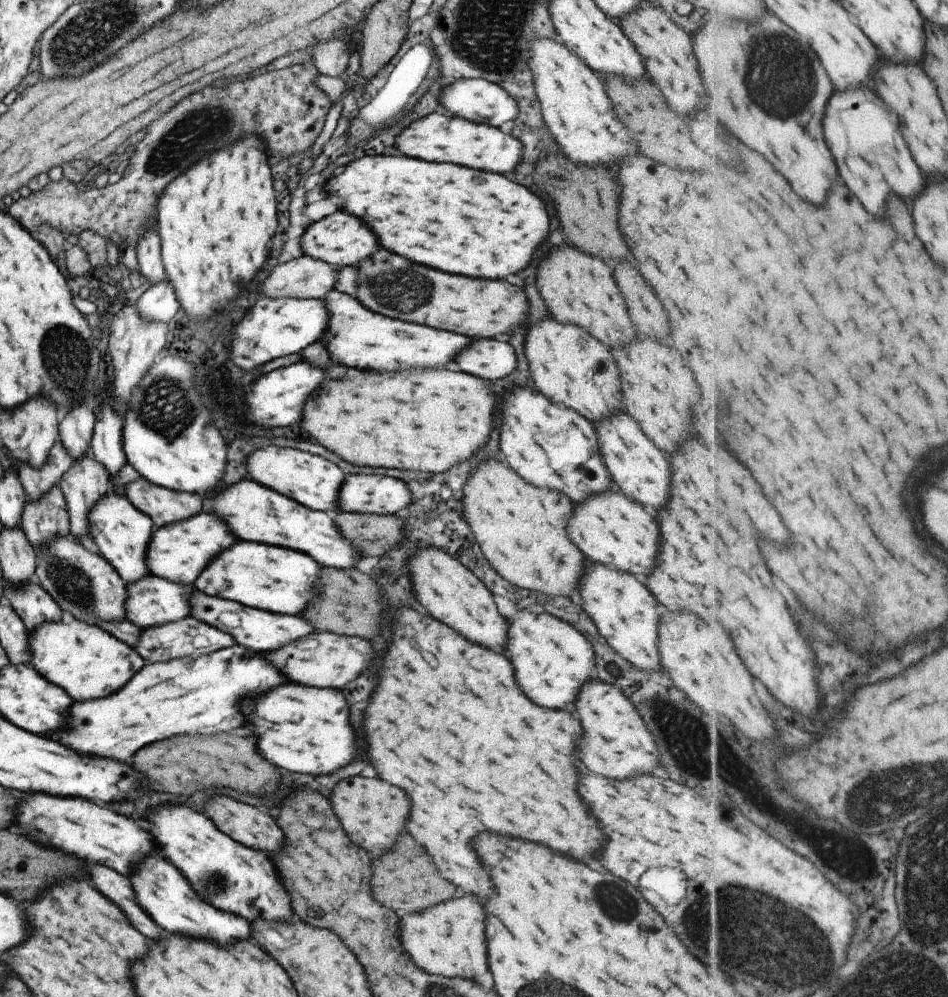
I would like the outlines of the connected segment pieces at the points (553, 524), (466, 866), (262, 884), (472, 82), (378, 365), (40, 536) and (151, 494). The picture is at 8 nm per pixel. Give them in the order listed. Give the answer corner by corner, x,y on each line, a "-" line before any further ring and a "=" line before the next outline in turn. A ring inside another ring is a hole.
488,460
464,486
463,504
463,516
496,573
518,588
534,590
533,594
571,599
585,574
586,561
566,530
566,518
574,505
565,495
551,489
538,490
508,466
=
402,610
396,618
396,626
394,626
394,640
390,644
388,656
384,658
384,670
380,676
380,682
374,690
372,702
370,702
370,720
364,714
364,730
366,730
366,738
368,738
368,754
372,760
372,766
376,768
378,776
386,782
390,782
392,786
398,786
400,790
404,790
410,796
410,802
414,806
414,814
410,816
410,822
406,824
406,830
418,840
422,842
428,852
432,854
434,863
438,862
437,868
440,874
450,880
452,884
456,884
456,888
462,888
466,894
472,896
480,896
480,898
488,898
494,894
494,884
488,878
488,874
484,872
482,860
476,854
472,840
482,834
482,832
494,832
500,836
510,836
510,838
518,838
518,840
530,840
536,844
544,844
548,848
552,848
554,852
560,852
564,856
570,856
574,860
586,860
586,858
594,858
598,850
604,848
606,844
606,834
602,832
598,820
594,818
594,814
588,810
588,806
584,804
584,800
578,794
578,774
576,774
576,742
582,738
582,726
577,713
556,712
556,710
542,710
540,706
532,704
526,694
520,690
516,678
514,678
514,668
512,664
492,652
486,650
482,646
470,644
466,642
466,638
462,638
460,634
456,634
454,630
450,630
448,626
442,626
438,620
434,618
420,618
418,612
414,610
=
185,805
162,806
150,814
150,824
152,834
160,846
160,854
164,856
166,848
166,860
182,870
198,896
210,900
212,906
240,914
248,922
264,918
272,923
286,925
296,916
290,904
290,894
284,890
281,876
278,876
277,868
274,868
269,856
228,838
205,814
=
461,79
448,86
440,96
441,111
474,123
499,128
519,116
520,108
515,99
500,86
483,79
=
333,289
322,299
331,315
329,330
321,337
334,362
356,366
360,370
402,372
410,368
446,366
473,342
451,331
428,328
371,312
355,297
=
59,484
40,501
27,500
20,528
36,550
57,537
70,535
66,500
=
143,477
128,484
124,490
127,500
150,518
154,528
186,521
202,513
203,500
200,496
158,487

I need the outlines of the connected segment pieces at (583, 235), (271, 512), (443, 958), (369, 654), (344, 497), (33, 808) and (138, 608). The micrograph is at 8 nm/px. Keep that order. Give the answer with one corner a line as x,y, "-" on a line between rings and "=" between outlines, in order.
561,150
554,153
546,151
544,160
538,162
534,182
556,202
566,240
580,248
584,254
598,256
604,262
624,260
630,250
618,228
618,202
622,192
622,186
614,176
618,168
582,168
574,166
568,158
560,158
=
252,479
242,480
227,487
222,493
216,492
209,499
213,509
208,513
215,513
228,522
227,526
239,541
284,546
308,554
322,567
333,567
337,570
354,569
362,559
361,552
357,551
349,538
336,527
331,514
309,510
=
454,898
420,913
406,914
401,926
401,944
415,966
420,966
422,971
448,979
472,981
489,971
488,948
484,936
486,912
476,898
=
318,631
278,651
263,655
275,666
280,666
280,670
286,670
285,676
292,682
296,680
298,685
340,690
370,666
370,662
374,660
374,648
368,639
=
350,474
339,493
339,509
345,512
395,515
412,502
410,488
388,476
=
34,794
30,800
22,800
15,815
17,820
13,829
38,844
59,849
85,862
112,868
124,876
132,876
138,862
154,850
152,834
138,828
134,820
80,798
50,798
46,794
=
149,574
142,581
127,586
127,610
125,619
140,629
168,625
191,616
191,597
195,587
189,583
173,582

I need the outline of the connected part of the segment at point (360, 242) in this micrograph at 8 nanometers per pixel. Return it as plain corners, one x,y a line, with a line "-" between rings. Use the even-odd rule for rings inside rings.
342,210
310,224
300,240
305,255
322,260
336,268
356,267
361,261
373,256
380,247
377,235
368,225
360,218

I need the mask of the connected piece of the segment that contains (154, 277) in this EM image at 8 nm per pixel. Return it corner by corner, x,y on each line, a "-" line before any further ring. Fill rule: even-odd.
153,229
141,237
135,248
140,272
146,277
147,282
155,286
164,281
167,275
161,260
161,241
157,230

